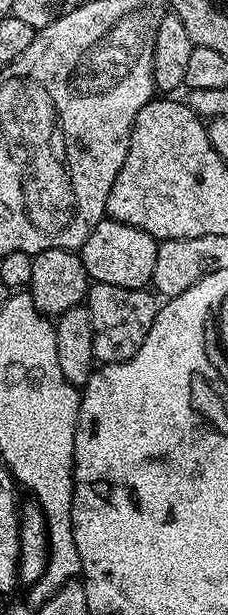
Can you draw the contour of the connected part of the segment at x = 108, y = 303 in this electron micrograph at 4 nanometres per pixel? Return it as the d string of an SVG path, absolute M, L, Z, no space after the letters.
M95 283L88 288L85 304L93 323L96 362L104 365L121 363L133 359L133 355L141 351L141 343L145 343L145 335L149 335L149 327L153 327L157 312L157 297L154 292Z

